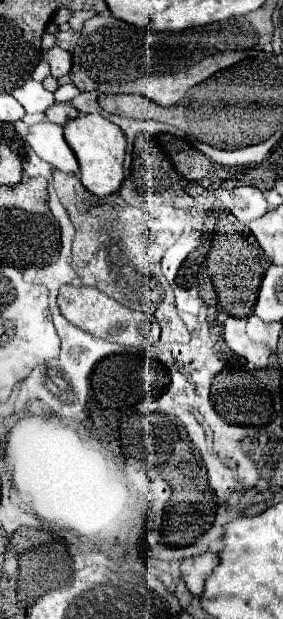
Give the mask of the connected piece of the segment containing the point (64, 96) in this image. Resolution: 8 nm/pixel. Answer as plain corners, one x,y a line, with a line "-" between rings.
65,84
65,86
59,86
59,90
55,92
55,100
57,102
71,102
77,94
79,94
79,90
73,84

